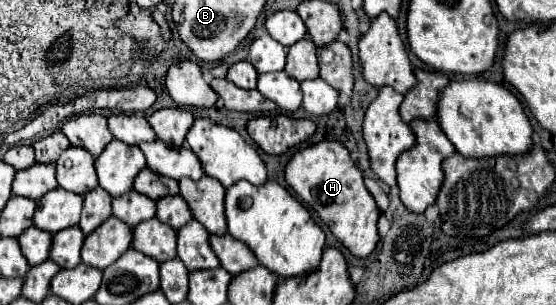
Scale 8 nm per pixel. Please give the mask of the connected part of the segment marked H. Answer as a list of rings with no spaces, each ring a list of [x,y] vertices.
[[[320,141],[306,149],[296,151],[284,169],[286,183],[296,195],[310,205],[320,219],[330,227],[332,235],[356,257],[368,257],[378,243],[376,221],[380,211],[374,197],[364,185],[362,171],[350,159],[348,149],[338,141]]]

